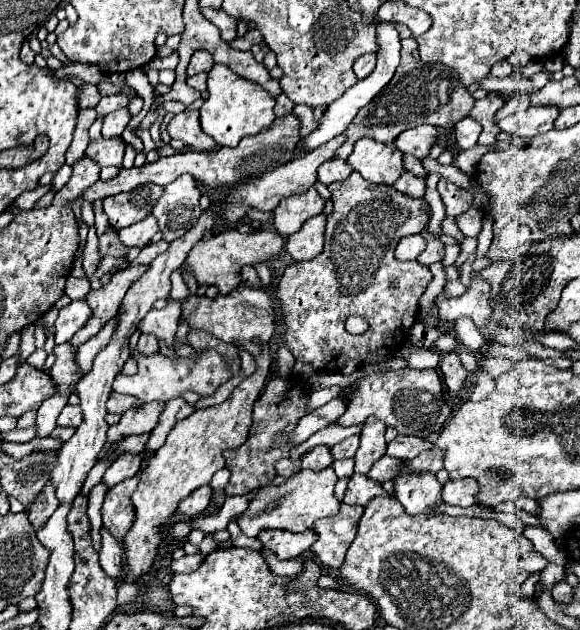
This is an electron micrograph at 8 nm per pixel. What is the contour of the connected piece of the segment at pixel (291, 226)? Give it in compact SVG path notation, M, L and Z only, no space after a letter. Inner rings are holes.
M311 188L311 190L307 190L307 194L285 198L273 212L273 224L275 224L277 232L287 238L287 236L299 232L305 220L321 214L323 208L325 208L323 198L319 196L319 192L315 188Z

